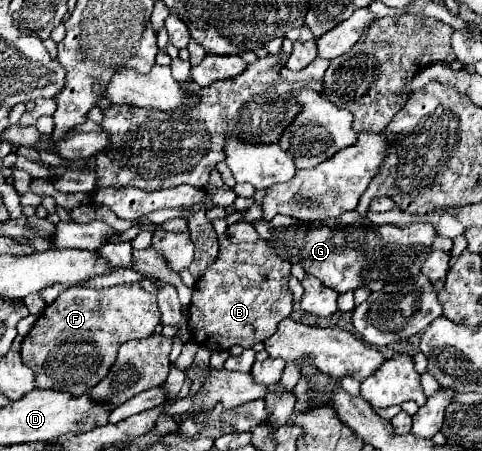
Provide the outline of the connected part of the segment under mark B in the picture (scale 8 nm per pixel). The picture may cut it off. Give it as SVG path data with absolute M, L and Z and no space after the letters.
M234 222L224 234L218 236L218 256L206 268L206 272L196 280L194 296L188 314L190 336L198 346L210 350L228 350L232 346L252 348L256 342L264 342L276 330L276 324L282 318L288 318L292 312L292 292L288 290L286 280L290 278L290 262L270 252L270 244L258 236L252 224Z

